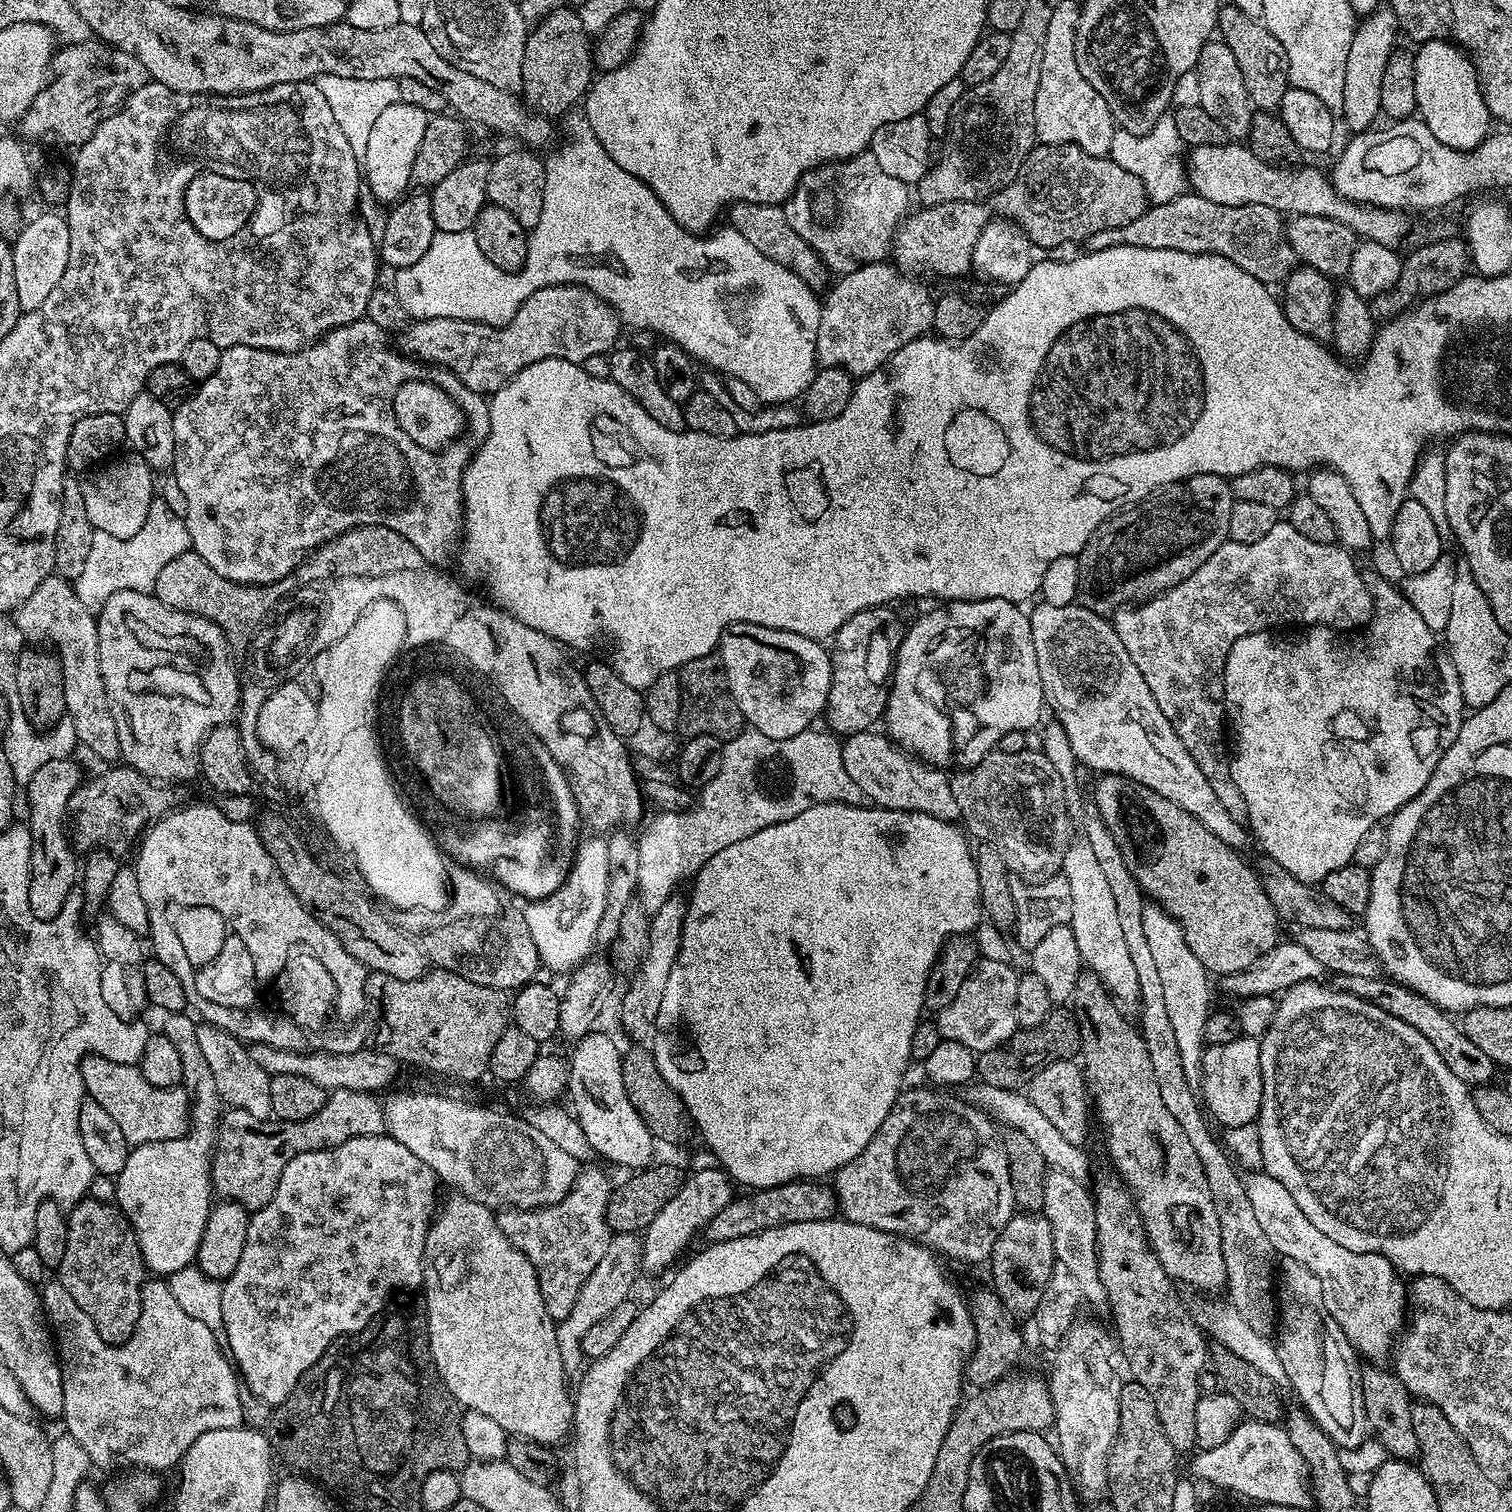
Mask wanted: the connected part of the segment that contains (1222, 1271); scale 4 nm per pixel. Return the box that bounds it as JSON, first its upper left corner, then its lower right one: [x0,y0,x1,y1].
[1071,971,1228,1292]

